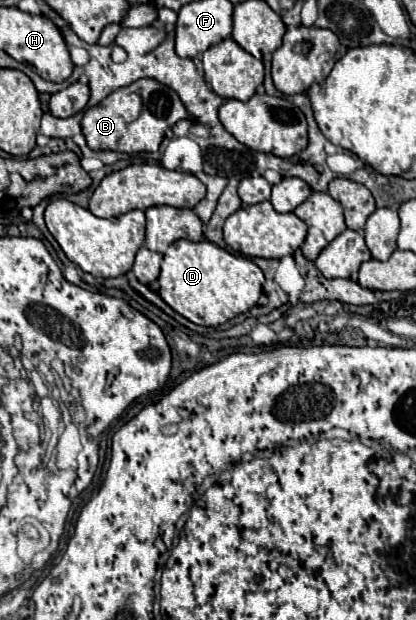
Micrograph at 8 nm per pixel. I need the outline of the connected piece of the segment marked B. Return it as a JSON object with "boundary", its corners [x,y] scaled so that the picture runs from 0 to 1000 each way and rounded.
{"boundary":[[[334,127],[305,140],[272,147],[272,153],[252,156],[238,169],[209,176],[195,195],[195,208],[209,234],[224,244],[267,240],[296,247],[344,247],[377,244],[397,221],[397,211],[450,189],[454,182],[445,169],[411,140],[397,140],[373,127]]]}

